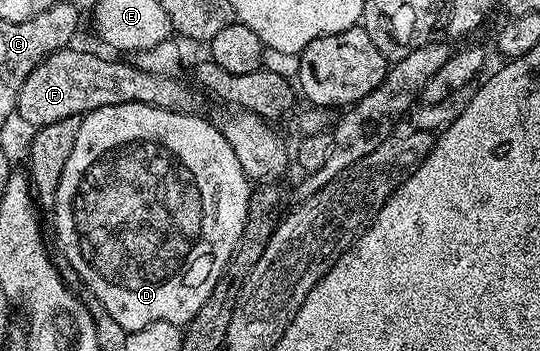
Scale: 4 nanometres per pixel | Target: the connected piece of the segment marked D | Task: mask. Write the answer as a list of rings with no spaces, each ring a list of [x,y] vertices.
[[[139,102],[103,106],[94,112],[86,112],[81,117],[71,158],[67,158],[67,166],[63,166],[63,178],[59,178],[57,193],[53,195],[53,228],[57,231],[57,244],[61,247],[66,262],[77,271],[78,278],[101,303],[100,311],[111,314],[111,318],[115,318],[115,322],[119,322],[127,334],[143,330],[143,326],[151,326],[151,322],[171,322],[184,326],[191,318],[195,318],[195,314],[199,314],[199,306],[207,302],[211,290],[215,290],[215,282],[219,282],[227,262],[233,257],[233,251],[237,249],[237,243],[243,234],[243,226],[247,222],[251,181],[243,174],[243,166],[239,166],[239,158],[235,158],[235,150],[231,150],[231,142],[227,142],[220,127],[197,115],[163,110]]]

